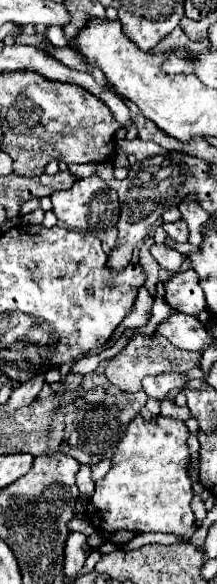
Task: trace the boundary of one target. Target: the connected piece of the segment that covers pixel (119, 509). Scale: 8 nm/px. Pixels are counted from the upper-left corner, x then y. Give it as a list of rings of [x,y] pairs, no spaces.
[[[138,414],[128,424],[108,474],[96,482],[94,496],[88,502],[92,526],[96,530],[104,528],[108,534],[128,530],[134,534],[164,532],[184,540],[192,538],[196,518],[190,510],[192,482],[188,478],[188,434],[186,424],[180,420],[156,416],[154,422],[146,422]]]

